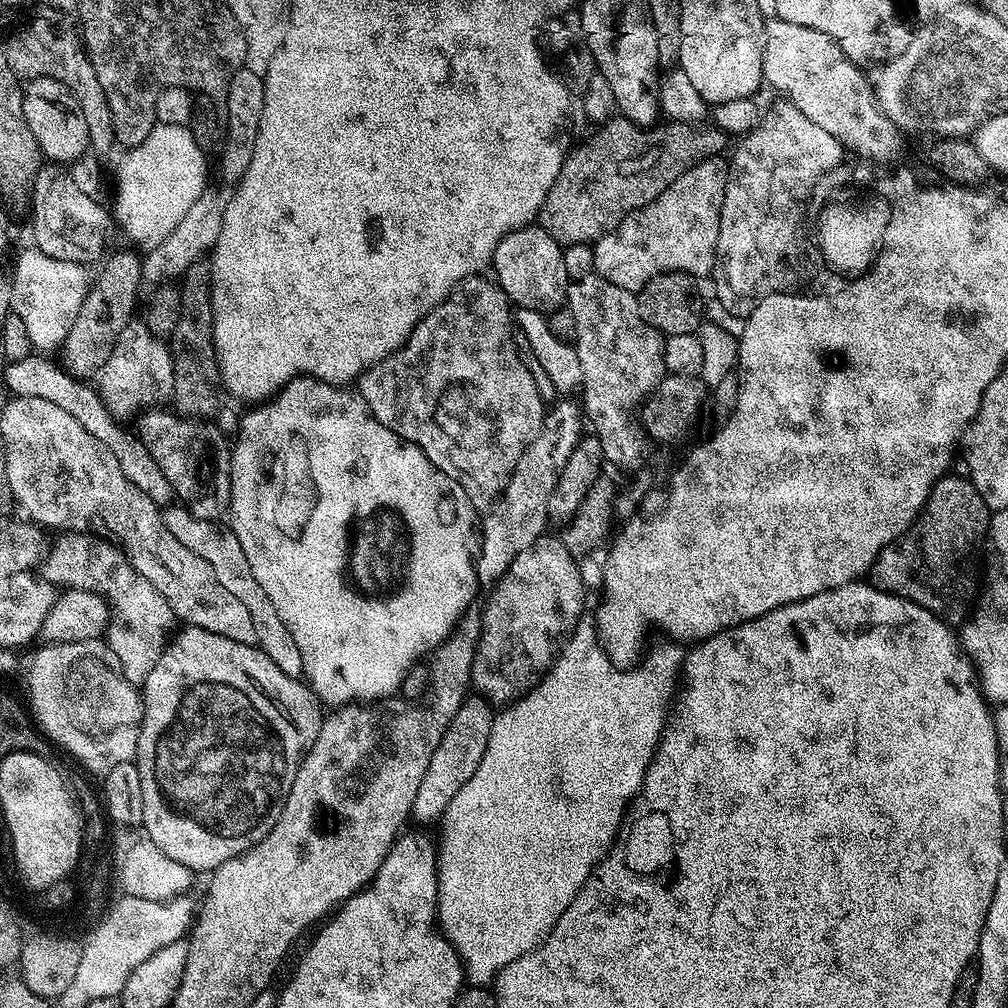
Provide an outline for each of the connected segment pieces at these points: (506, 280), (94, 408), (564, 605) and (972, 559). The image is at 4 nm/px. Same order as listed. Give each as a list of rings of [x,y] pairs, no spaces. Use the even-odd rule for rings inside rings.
[[[529,226],[527,228],[519,228],[510,234],[506,234],[502,238],[502,242],[498,242],[498,246],[492,255],[491,271],[496,271],[494,275],[495,283],[500,285],[500,289],[509,301],[516,308],[529,308],[535,312],[549,313],[556,311],[565,303],[566,293],[569,286],[568,275],[566,274],[566,266],[562,262],[564,257],[564,248],[554,238],[550,238],[550,234],[542,227]]]
[[[29,354],[22,360],[11,361],[4,372],[3,387],[7,389],[13,397],[26,400],[45,400],[54,402],[58,410],[66,410],[66,414],[71,414],[77,422],[82,422],[94,438],[102,442],[116,458],[122,468],[126,478],[137,488],[146,494],[157,507],[164,508],[173,503],[172,496],[176,494],[174,485],[169,475],[158,467],[157,463],[150,456],[150,451],[143,445],[140,437],[127,432],[123,428],[121,421],[112,415],[112,411],[104,405],[104,400],[100,397],[99,391],[95,387],[90,388],[83,379],[77,378],[63,367],[55,368],[48,360],[40,354]]]
[[[545,534],[530,542],[530,546],[526,546],[526,550],[522,550],[518,558],[510,562],[506,574],[496,581],[491,592],[492,597],[489,598],[488,605],[483,605],[482,608],[480,640],[476,644],[472,663],[471,687],[480,696],[504,706],[530,691],[540,681],[540,677],[551,668],[558,645],[569,635],[572,625],[585,611],[586,589],[580,577],[577,557],[572,556],[570,550],[566,550],[566,546],[562,546],[559,535]]]
[[[949,474],[932,487],[932,493],[916,521],[896,543],[880,552],[879,558],[873,562],[870,569],[872,587],[930,610],[949,626],[963,625],[977,603],[976,555],[980,552],[980,543],[985,543],[990,519],[990,510],[986,502],[982,502],[982,494],[978,494],[971,480],[960,476]]]

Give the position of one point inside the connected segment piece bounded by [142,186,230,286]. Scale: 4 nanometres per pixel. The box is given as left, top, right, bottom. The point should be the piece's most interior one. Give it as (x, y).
(198, 231)

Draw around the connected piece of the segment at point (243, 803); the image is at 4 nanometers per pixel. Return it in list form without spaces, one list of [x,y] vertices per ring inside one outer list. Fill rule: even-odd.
[[[191,626],[181,627],[181,632],[177,631],[175,635],[168,641],[168,645],[164,648],[162,658],[158,658],[158,666],[154,666],[154,670],[150,670],[150,678],[146,678],[146,682],[142,685],[142,699],[144,701],[144,717],[140,723],[140,733],[138,734],[138,746],[136,747],[136,759],[135,764],[140,771],[140,777],[142,778],[142,806],[144,807],[144,822],[142,825],[143,831],[146,830],[147,839],[154,841],[158,847],[161,848],[163,854],[169,855],[175,862],[183,864],[190,869],[193,873],[205,874],[211,873],[218,866],[222,866],[222,862],[226,862],[230,858],[240,856],[247,848],[252,848],[262,838],[266,838],[266,834],[270,834],[270,830],[278,822],[278,818],[282,814],[284,809],[284,803],[286,798],[290,794],[290,786],[294,786],[294,778],[298,774],[300,769],[300,762],[304,758],[305,752],[308,747],[316,741],[316,735],[320,729],[320,722],[322,719],[321,701],[318,699],[315,692],[303,679],[291,676],[290,674],[282,674],[282,670],[278,670],[278,666],[274,666],[274,662],[270,662],[270,658],[265,652],[260,651],[259,647],[242,644],[240,642],[234,642],[230,638],[222,638],[222,634],[210,634],[210,630],[202,630],[201,628],[193,628]]]

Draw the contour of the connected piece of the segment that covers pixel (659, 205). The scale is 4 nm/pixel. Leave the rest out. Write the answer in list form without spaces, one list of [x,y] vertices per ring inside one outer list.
[[[705,158],[690,168],[690,174],[679,173],[680,182],[670,190],[662,190],[654,202],[634,210],[614,230],[595,241],[595,275],[622,286],[630,293],[642,291],[646,282],[667,272],[685,272],[693,278],[708,278],[716,266],[716,243],[722,218],[722,202],[726,198],[728,174],[723,167],[710,166]]]

